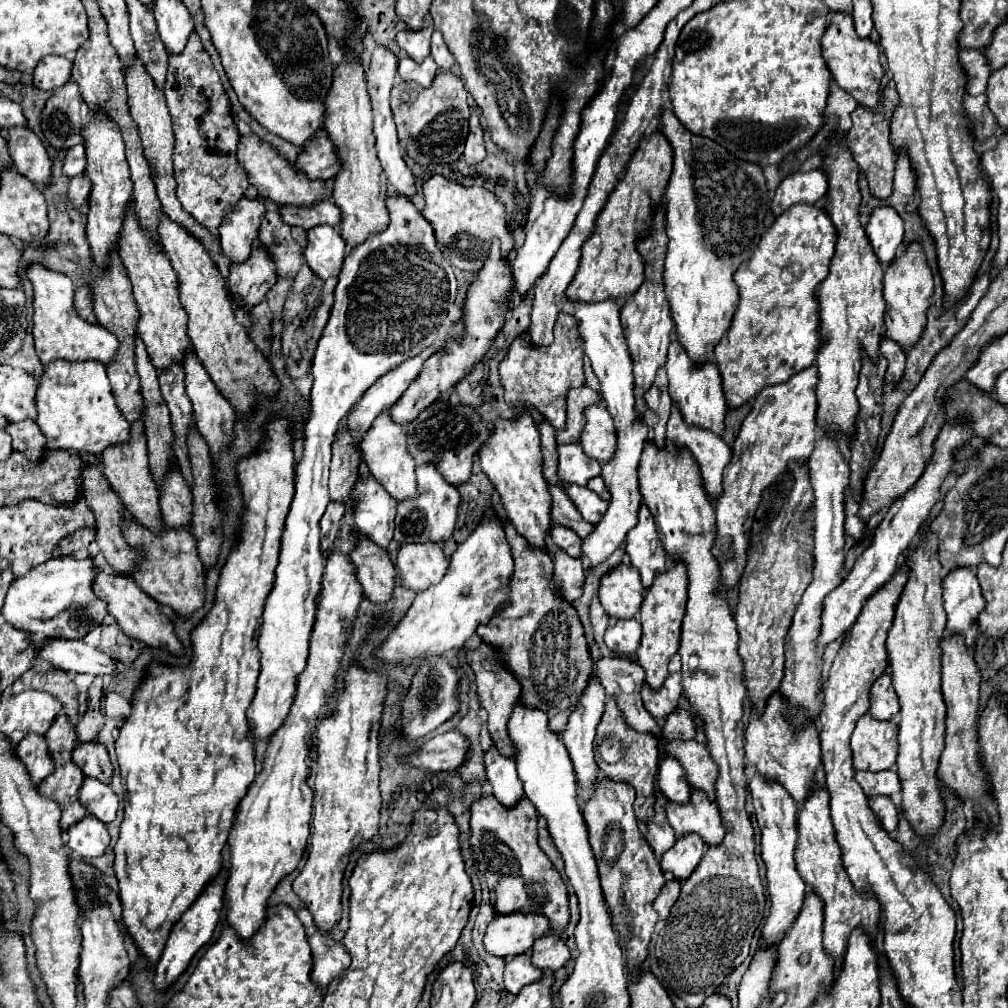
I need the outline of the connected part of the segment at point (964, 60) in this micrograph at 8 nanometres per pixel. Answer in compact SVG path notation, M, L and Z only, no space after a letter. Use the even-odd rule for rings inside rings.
M961 49L959 51L959 61L963 65L963 69L967 71L967 93L969 95L981 95L985 93L987 87L987 79L991 75L991 67L987 63L987 57L983 51L967 51Z

